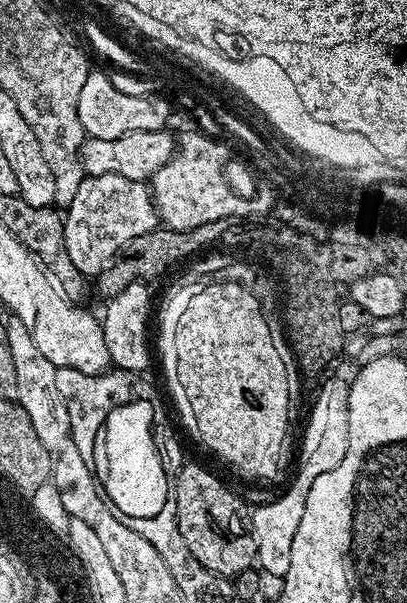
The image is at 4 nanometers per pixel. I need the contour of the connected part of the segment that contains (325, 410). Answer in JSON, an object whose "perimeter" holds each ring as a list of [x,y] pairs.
{"perimeter":[[[330,379],[318,391],[318,400],[310,411],[310,420],[306,423],[306,436],[302,439],[302,456],[298,459],[298,476],[290,483],[290,488],[279,499],[266,503],[263,507],[254,507],[250,520],[254,530],[254,540],[258,557],[257,566],[267,576],[284,577],[288,573],[288,565],[292,565],[292,541],[296,537],[296,529],[300,529],[300,520],[304,517],[304,501],[308,501],[308,489],[312,489],[312,481],[320,477],[320,473],[328,473],[344,461],[344,453],[348,453],[348,397],[350,383],[341,383],[338,379]]]}

